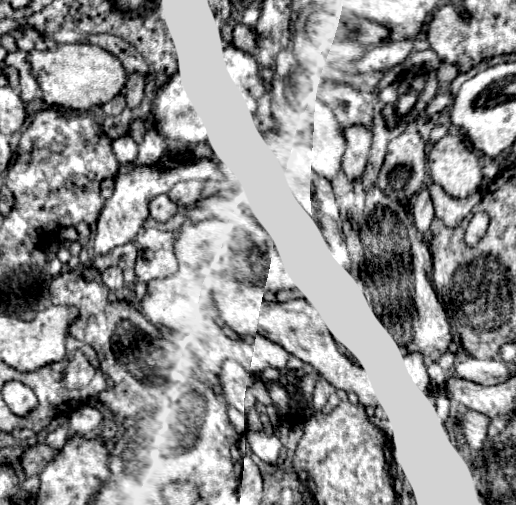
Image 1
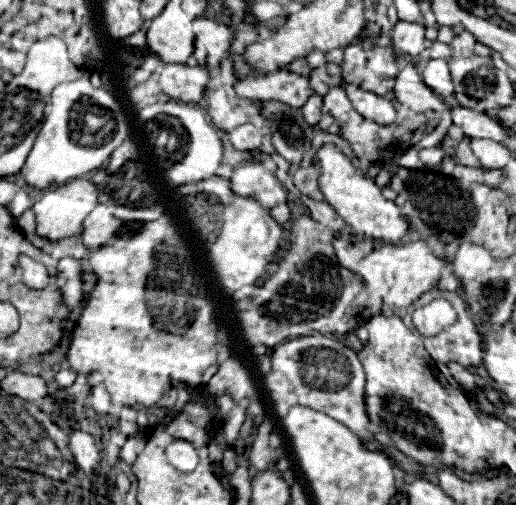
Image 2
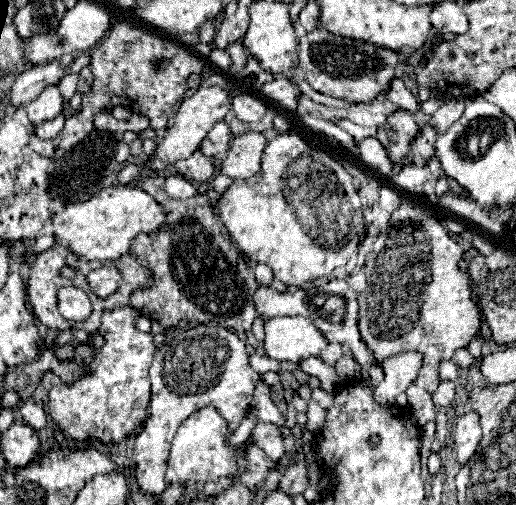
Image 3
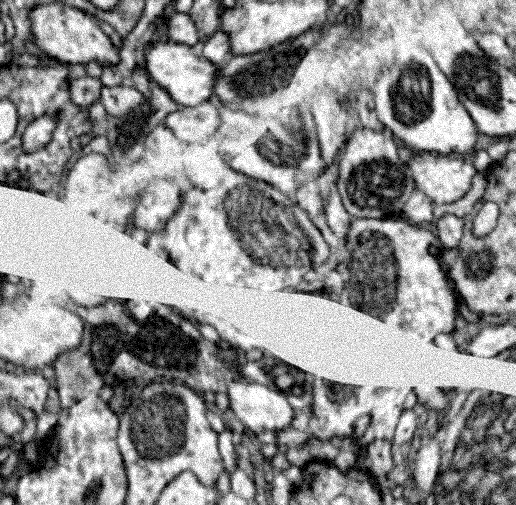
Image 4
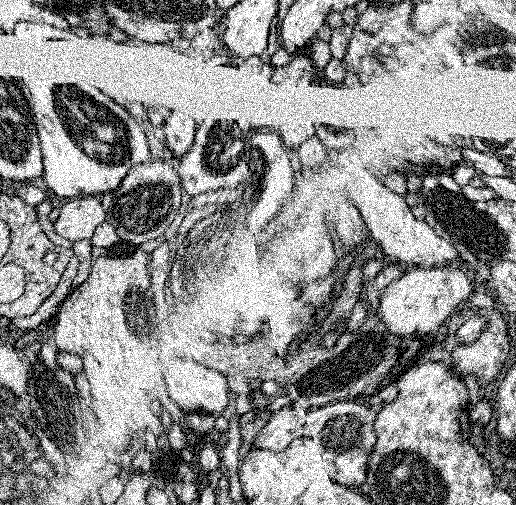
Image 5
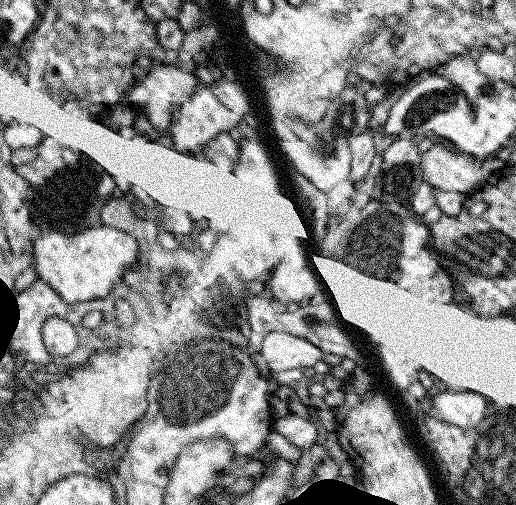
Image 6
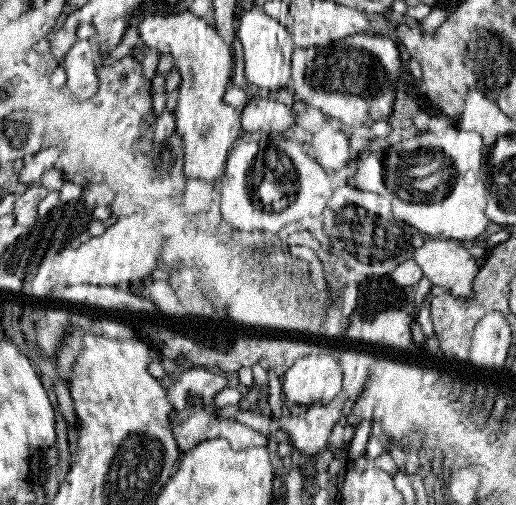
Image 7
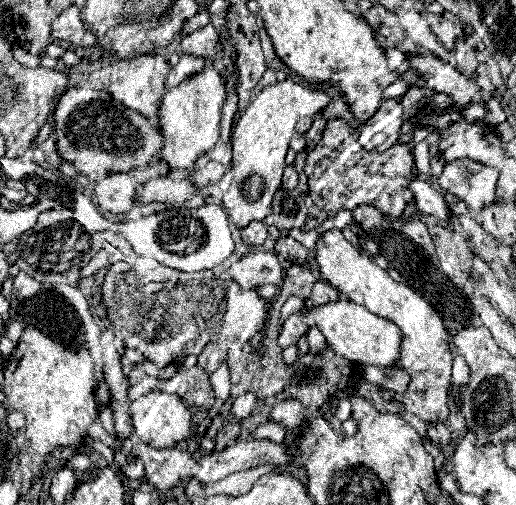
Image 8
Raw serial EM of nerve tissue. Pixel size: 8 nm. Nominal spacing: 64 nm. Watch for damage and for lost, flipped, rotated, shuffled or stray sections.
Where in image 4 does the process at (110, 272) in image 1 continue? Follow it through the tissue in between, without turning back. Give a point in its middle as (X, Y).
(113, 220)

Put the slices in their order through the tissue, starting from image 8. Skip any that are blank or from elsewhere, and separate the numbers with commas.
8, 7, 5, 2, 4, 3, 6, 1

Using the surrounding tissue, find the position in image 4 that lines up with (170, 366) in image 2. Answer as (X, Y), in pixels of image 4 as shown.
(345, 424)

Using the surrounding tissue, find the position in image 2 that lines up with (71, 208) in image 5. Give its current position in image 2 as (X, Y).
(48, 204)

